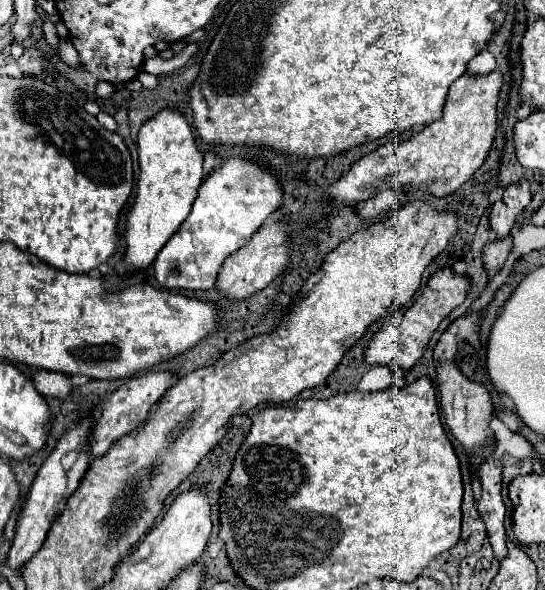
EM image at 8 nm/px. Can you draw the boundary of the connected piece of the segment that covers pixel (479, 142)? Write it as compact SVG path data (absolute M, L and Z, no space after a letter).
M500 70L490 74L464 74L460 76L448 92L444 106L444 116L424 130L412 134L404 142L388 142L386 146L376 148L368 156L360 158L348 174L344 174L328 192L338 200L350 206L364 202L372 194L384 188L400 186L420 192L430 192L434 196L446 196L458 190L486 160L496 128L498 128L498 98L500 88L504 86L504 76Z

